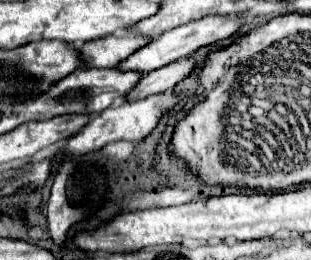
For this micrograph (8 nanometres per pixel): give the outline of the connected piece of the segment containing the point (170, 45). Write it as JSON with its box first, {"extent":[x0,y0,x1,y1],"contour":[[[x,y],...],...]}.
{"extent":[115,16,239,74],"contour":[[[207,16],[207,18],[201,18],[197,22],[189,22],[185,26],[179,26],[179,28],[173,28],[165,34],[161,34],[159,38],[153,38],[149,40],[149,44],[145,44],[143,48],[135,50],[135,54],[131,54],[127,60],[119,62],[115,68],[119,68],[121,72],[141,72],[141,74],[147,74],[151,70],[157,70],[169,62],[175,62],[179,58],[185,58],[189,56],[193,50],[197,50],[199,46],[207,46],[207,44],[213,44],[217,40],[223,40],[223,38],[229,38],[233,36],[237,30],[239,30],[239,22],[233,22],[231,18],[221,18],[221,16]]]}

